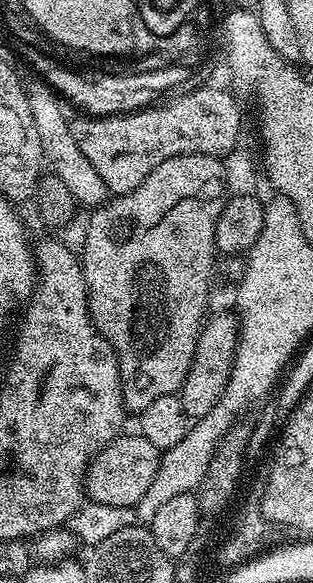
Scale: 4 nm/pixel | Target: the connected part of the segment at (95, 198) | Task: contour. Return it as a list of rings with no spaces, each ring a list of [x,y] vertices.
[[[36,82],[38,83],[29,84],[27,95],[29,108],[32,110],[32,117],[40,136],[43,158],[51,172],[62,179],[70,189],[77,204],[86,205],[90,207],[89,209],[96,209],[109,200],[110,192],[107,189],[107,183],[97,172],[96,167],[92,165],[92,161],[89,161],[88,157],[84,156],[84,151],[80,149],[80,145],[75,139],[73,126],[69,118],[66,119],[64,115],[63,102],[59,94],[45,82]]]

